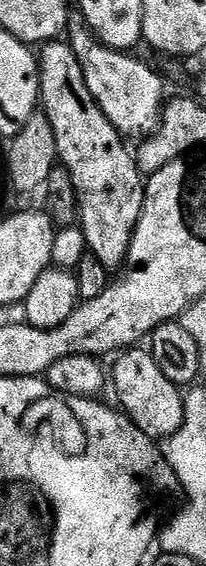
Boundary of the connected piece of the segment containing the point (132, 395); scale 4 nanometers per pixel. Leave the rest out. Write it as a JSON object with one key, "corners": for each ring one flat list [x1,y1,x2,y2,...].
{"corners":[[128,349,116,359,119,360,115,363,115,375,113,371,113,387,115,383,115,395,119,398,120,405,129,414,136,415,131,417,140,424,147,423,146,430,152,436,167,437,179,431,187,412,185,395,182,390,179,392,178,385,170,379,172,376,165,370,164,364,157,362,147,349]]}

